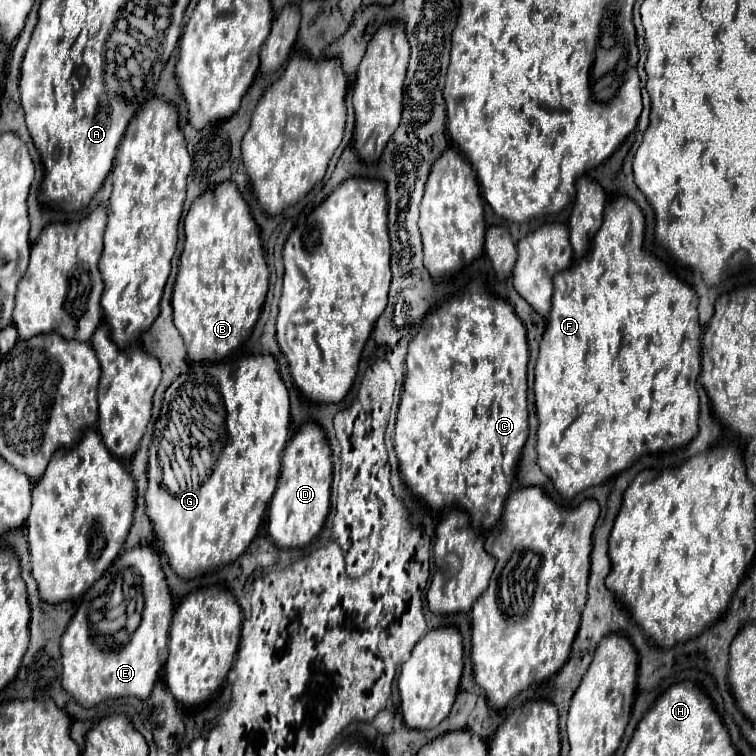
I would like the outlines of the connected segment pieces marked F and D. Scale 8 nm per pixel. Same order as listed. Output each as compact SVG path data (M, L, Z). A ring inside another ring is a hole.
M629 197L611 199L609 205L605 207L603 225L595 235L593 247L587 251L583 259L575 261L569 269L557 273L553 279L553 285L555 285L553 309L549 313L547 329L541 341L539 361L535 365L535 405L539 401L537 463L563 497L575 497L583 489L607 481L609 477L629 469L641 455L685 447L699 431L699 425L697 425L699 397L697 397L695 385L697 385L697 375L701 371L701 355L699 355L701 325L699 325L699 313L697 313L697 293L691 285L671 275L663 261L657 261L653 255L643 251L643 229L645 229L645 217L643 217L643 211L637 207L637 203L633 203Z
M305 423L285 447L279 485L269 503L267 533L279 549L305 547L319 535L329 515L331 481L333 481L333 463L325 433L317 423Z

